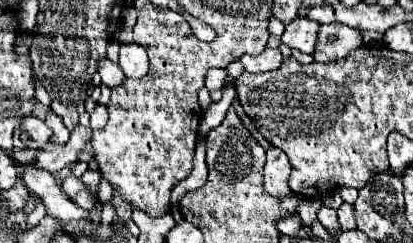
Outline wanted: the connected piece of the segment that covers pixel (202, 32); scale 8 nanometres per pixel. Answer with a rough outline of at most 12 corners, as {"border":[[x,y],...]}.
{"border":[[188,17],[193,34],[200,41],[210,43],[216,31],[208,23]]}

